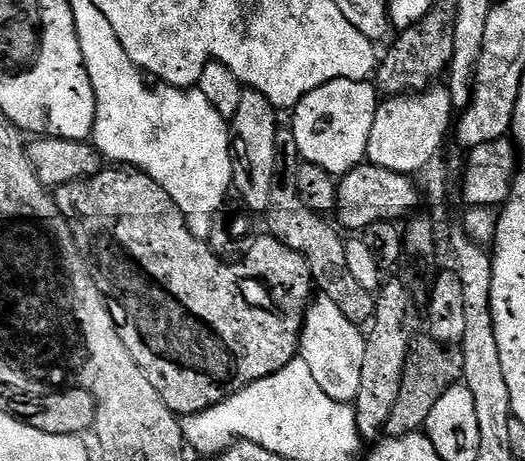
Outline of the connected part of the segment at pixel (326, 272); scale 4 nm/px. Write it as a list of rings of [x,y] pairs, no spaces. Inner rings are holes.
[[[281,126],[276,137],[276,172],[273,176],[273,187],[270,191],[270,202],[265,213],[268,233],[275,236],[289,250],[297,250],[311,271],[314,287],[322,295],[329,298],[340,308],[341,314],[349,318],[349,322],[363,326],[374,317],[376,293],[365,290],[365,286],[357,283],[357,278],[349,274],[349,266],[345,262],[347,249],[344,237],[339,237],[340,229],[330,224],[326,215],[309,210],[297,190],[296,169],[299,168],[301,157],[297,150],[297,142],[290,127]]]

